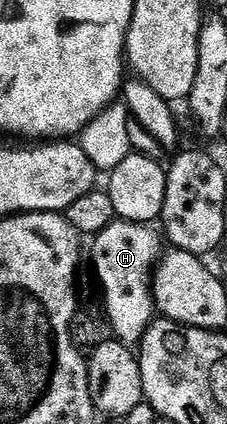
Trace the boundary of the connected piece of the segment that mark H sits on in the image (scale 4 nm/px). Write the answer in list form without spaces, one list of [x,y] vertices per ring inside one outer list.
[[[116,218],[90,243],[91,263],[95,266],[95,279],[99,282],[103,311],[107,314],[106,326],[120,343],[134,348],[143,342],[145,333],[157,318],[153,272],[165,254],[164,236],[154,226]]]

